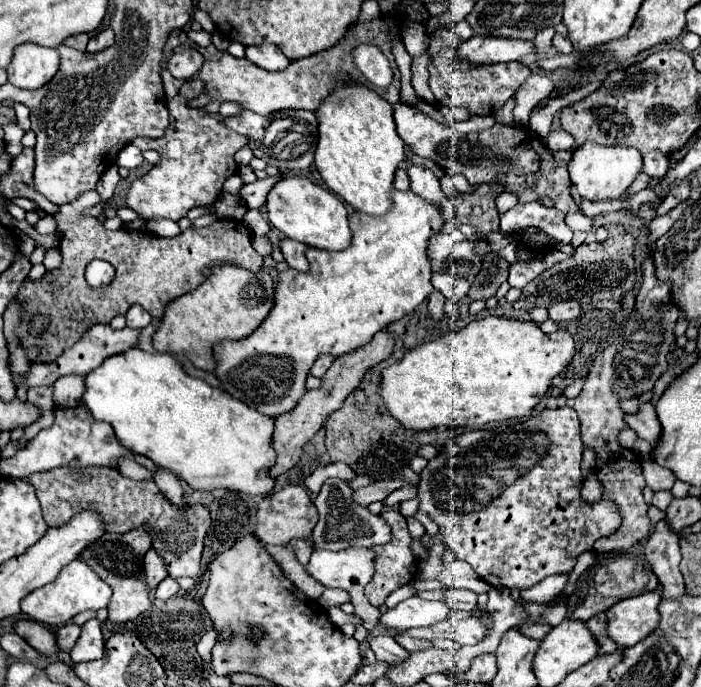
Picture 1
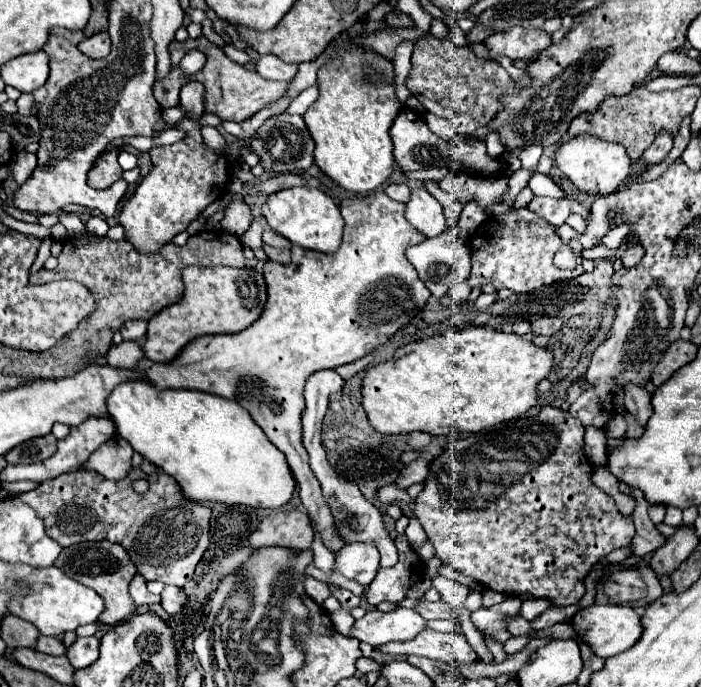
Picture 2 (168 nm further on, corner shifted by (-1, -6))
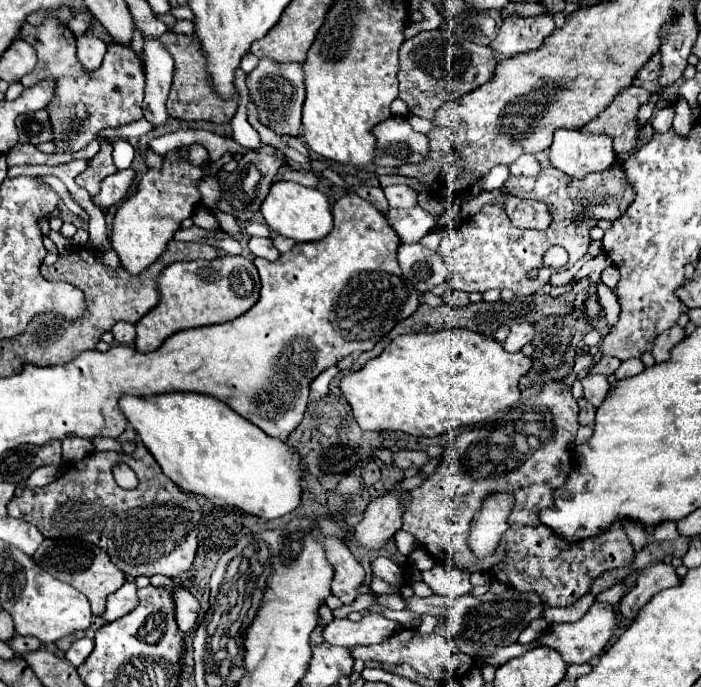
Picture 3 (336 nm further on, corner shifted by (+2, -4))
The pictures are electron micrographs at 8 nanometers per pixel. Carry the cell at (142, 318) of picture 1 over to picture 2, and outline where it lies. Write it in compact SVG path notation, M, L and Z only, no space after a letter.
M126 321L120 333L126 341L140 341L146 335L146 321Z

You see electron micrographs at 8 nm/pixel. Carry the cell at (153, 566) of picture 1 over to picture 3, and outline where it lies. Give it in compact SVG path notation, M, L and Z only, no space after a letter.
M127 581L125 585L121 585L115 593L109 595L107 599L107 609L103 613L105 621L115 621L123 615L127 615L129 611L133 611L139 605L139 597L137 597L137 585L133 581Z

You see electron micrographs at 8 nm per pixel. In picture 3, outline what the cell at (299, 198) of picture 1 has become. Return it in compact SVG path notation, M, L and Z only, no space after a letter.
M291 181L273 183L267 199L261 205L261 213L263 213L265 223L275 233L291 237L297 243L321 241L333 231L333 215L331 215L331 207L329 207L327 195L317 191L317 189L303 187L299 183L291 183Z

